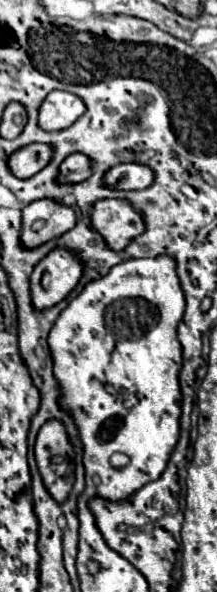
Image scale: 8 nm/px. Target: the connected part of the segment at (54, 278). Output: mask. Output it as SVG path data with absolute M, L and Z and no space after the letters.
M61 247L53 249L29 277L31 301L35 311L49 309L63 301L69 291L81 279L81 263L77 263L77 255L69 255L69 251L61 251Z

